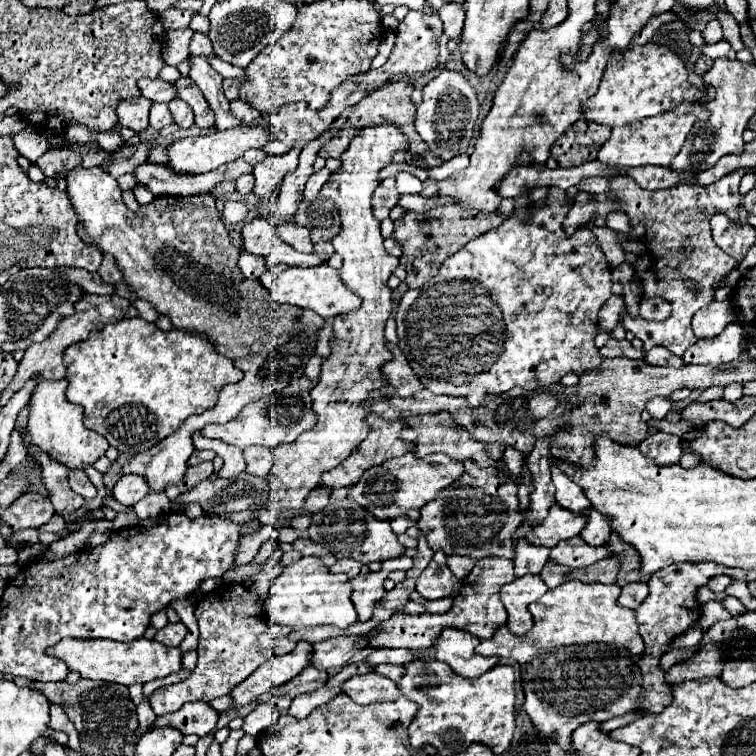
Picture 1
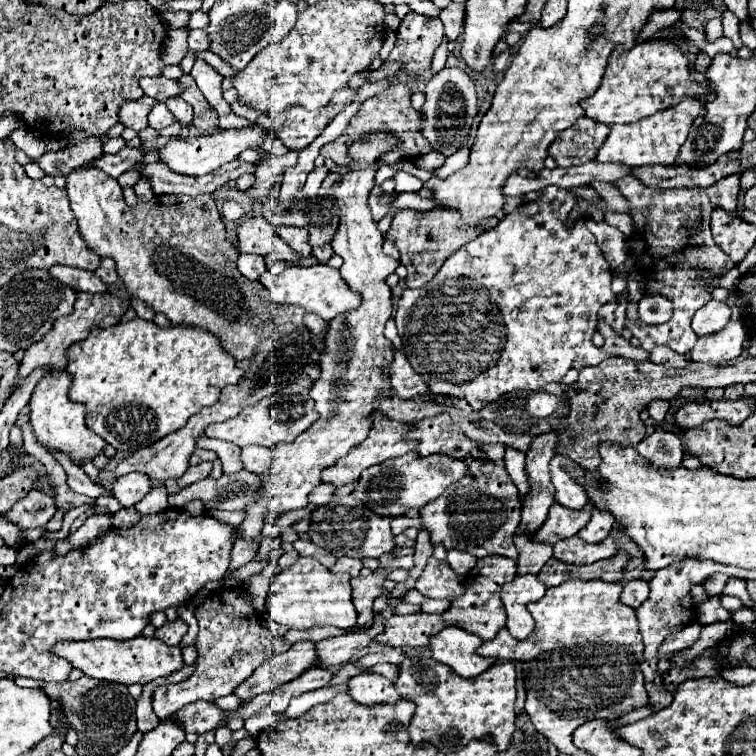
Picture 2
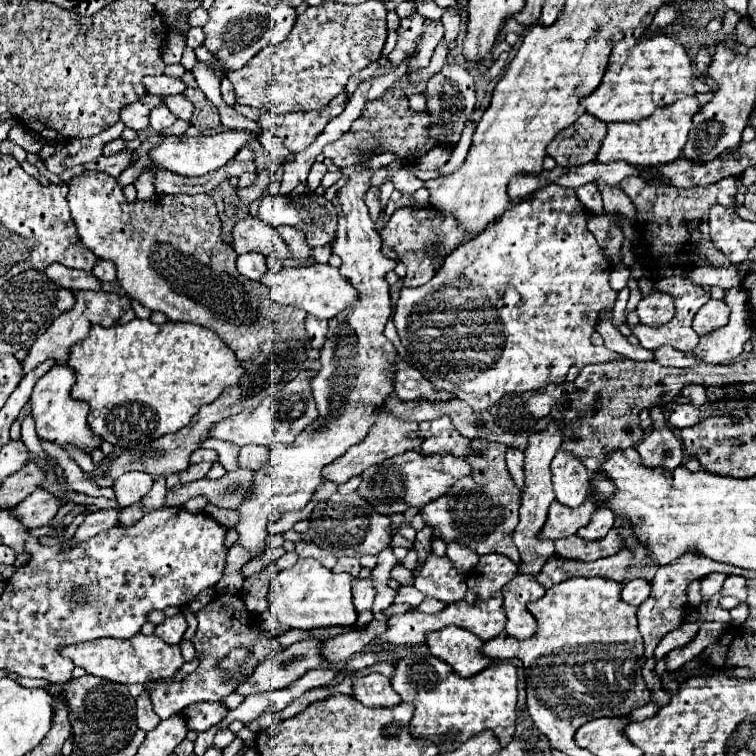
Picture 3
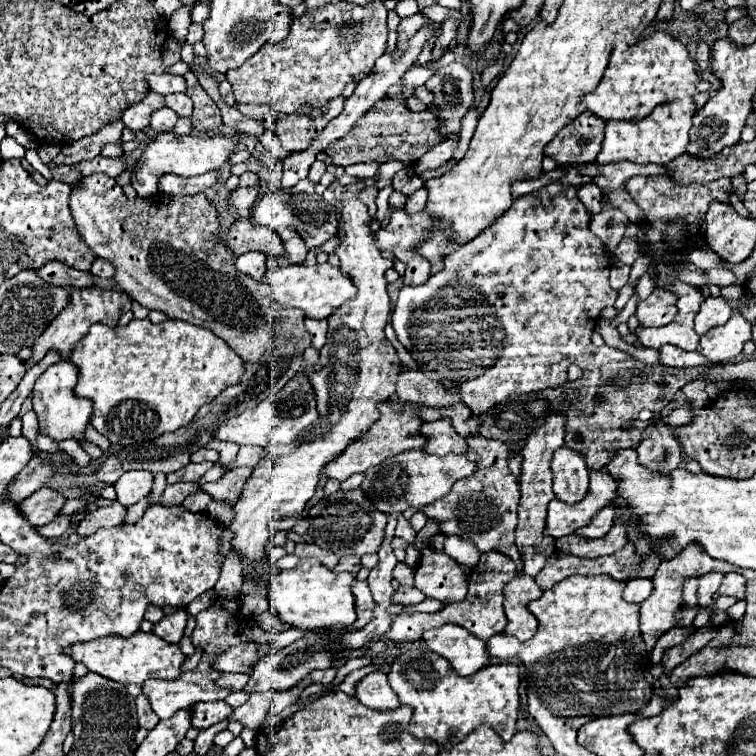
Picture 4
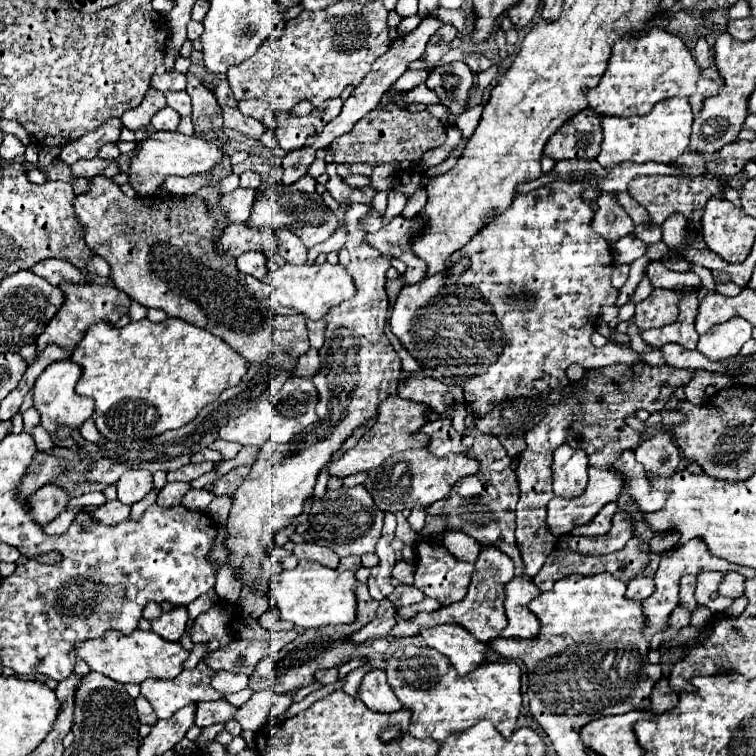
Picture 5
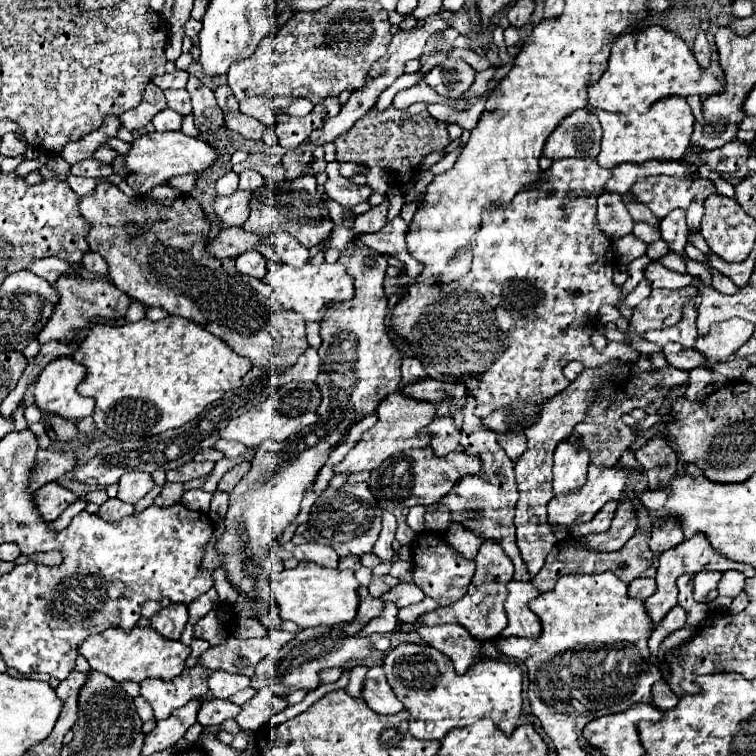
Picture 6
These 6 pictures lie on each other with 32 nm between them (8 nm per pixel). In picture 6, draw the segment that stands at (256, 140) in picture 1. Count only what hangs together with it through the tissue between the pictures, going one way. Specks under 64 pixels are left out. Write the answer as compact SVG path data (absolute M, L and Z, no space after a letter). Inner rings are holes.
M182 132L144 134L142 138L136 138L132 142L130 152L126 154L126 168L128 168L126 182L130 184L130 188L138 196L142 196L142 194L150 192L152 188L156 188L158 184L164 184L172 176L186 176L186 174L194 174L194 172L204 172L218 158L220 158L218 150L212 144L208 144L200 138L186 136Z

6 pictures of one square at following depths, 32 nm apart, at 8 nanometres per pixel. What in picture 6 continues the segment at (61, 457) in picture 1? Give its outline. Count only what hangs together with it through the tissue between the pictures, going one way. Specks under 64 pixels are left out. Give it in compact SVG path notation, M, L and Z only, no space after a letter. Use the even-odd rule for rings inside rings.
M72 358L52 360L36 380L36 406L44 414L62 416L68 422L78 422L94 412L94 400L82 398L76 386L84 378L84 370Z

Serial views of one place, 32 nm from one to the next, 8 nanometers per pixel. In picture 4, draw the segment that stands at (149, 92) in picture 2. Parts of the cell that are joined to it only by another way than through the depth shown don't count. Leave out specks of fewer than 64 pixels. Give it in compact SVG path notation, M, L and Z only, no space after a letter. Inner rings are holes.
M152 74L148 76L148 88L150 92L158 92L158 94L176 94L176 92L184 92L186 84L184 84L184 78L182 76L172 76L172 74Z

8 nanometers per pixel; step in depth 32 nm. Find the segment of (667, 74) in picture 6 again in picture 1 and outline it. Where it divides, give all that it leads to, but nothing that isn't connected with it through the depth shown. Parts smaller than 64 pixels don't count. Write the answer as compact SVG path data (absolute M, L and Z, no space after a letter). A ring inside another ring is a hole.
M648 42L644 46L622 52L618 60L616 52L608 58L598 92L588 98L588 104L584 108L584 120L614 128L674 110L682 102L698 102L700 98L702 92L698 88L692 88L688 82L686 62L668 46Z

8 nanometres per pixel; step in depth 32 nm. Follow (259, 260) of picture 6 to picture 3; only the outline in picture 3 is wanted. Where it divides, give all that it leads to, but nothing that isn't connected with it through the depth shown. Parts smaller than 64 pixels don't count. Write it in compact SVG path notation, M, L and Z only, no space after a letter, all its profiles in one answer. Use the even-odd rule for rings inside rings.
M256 254L238 256L238 270L250 280L260 280L264 276L264 272L266 272L264 256L256 256Z

